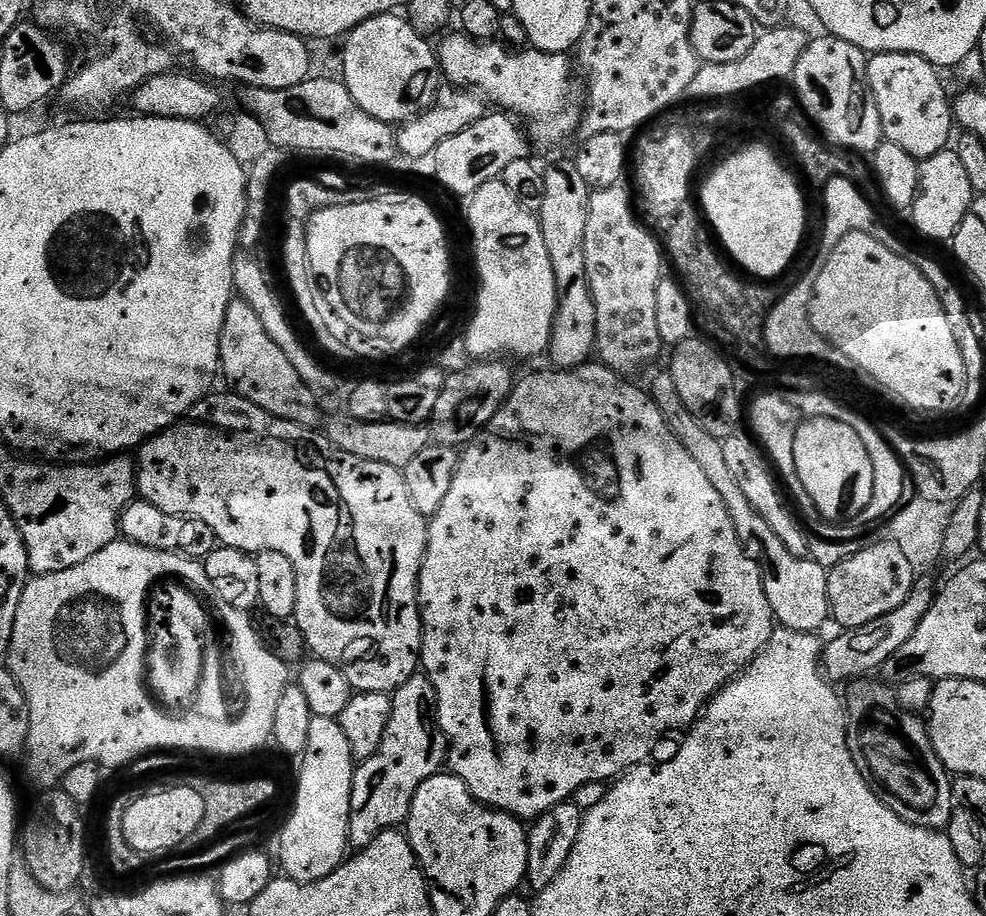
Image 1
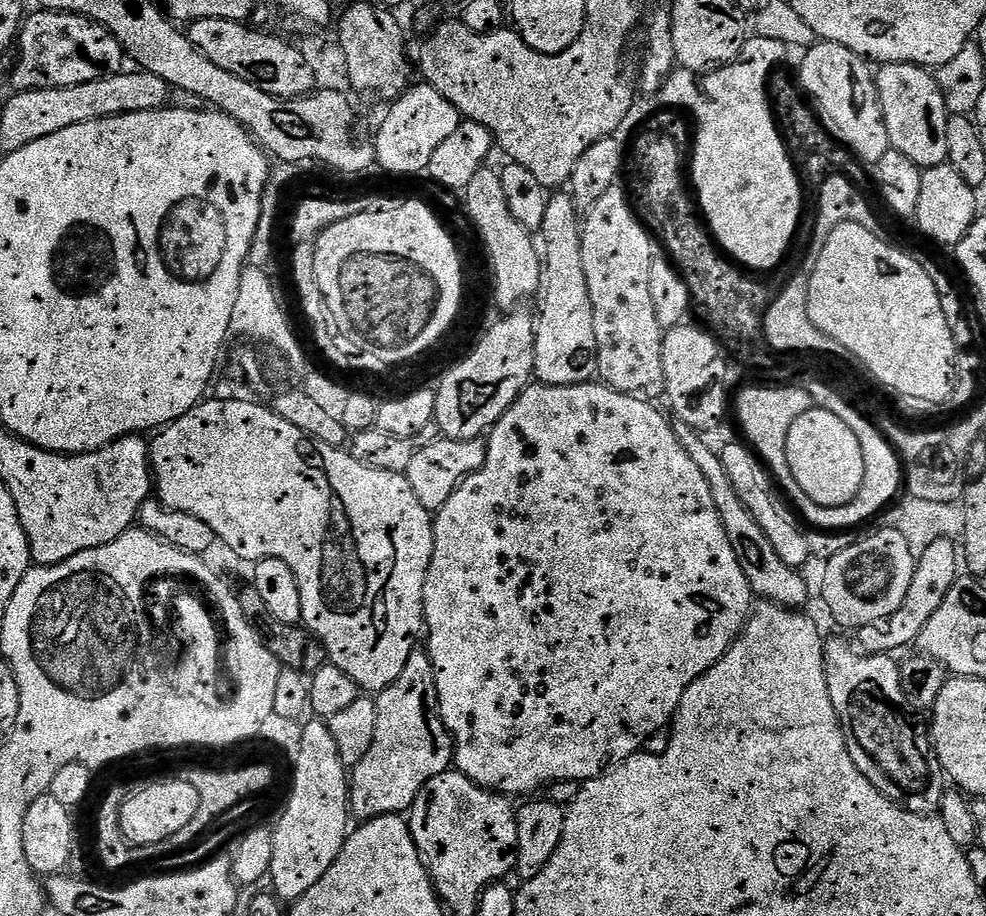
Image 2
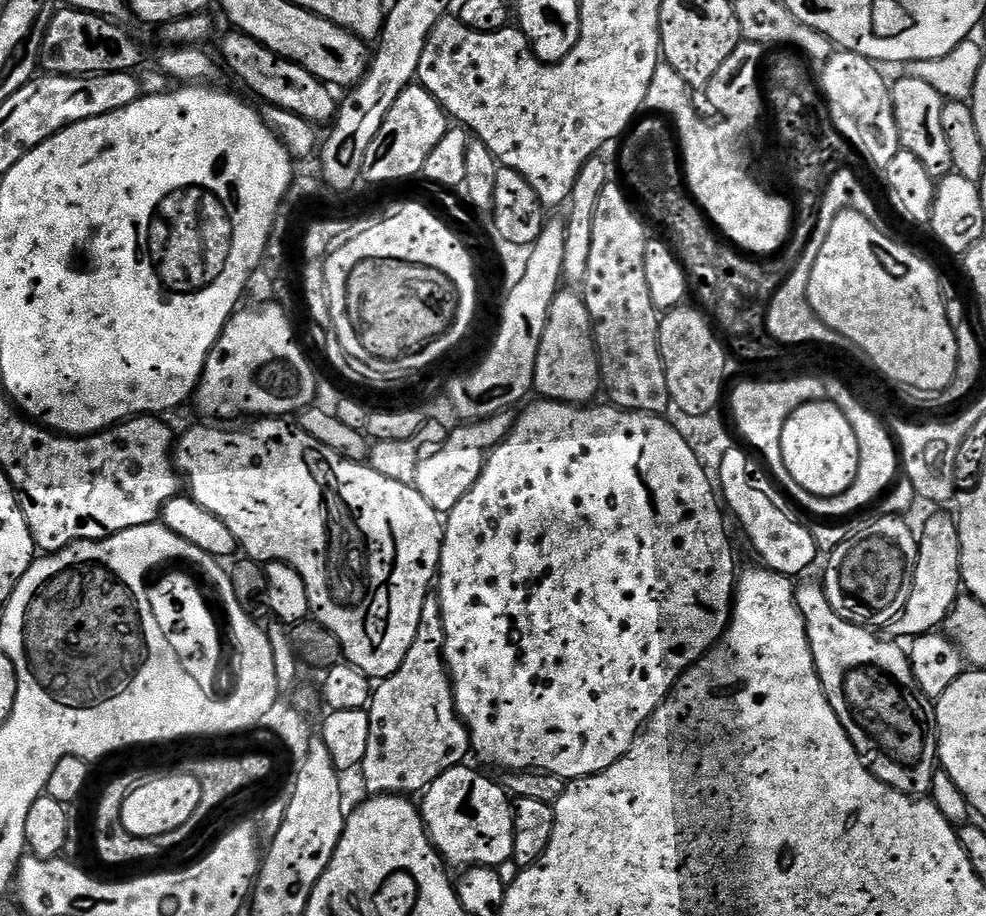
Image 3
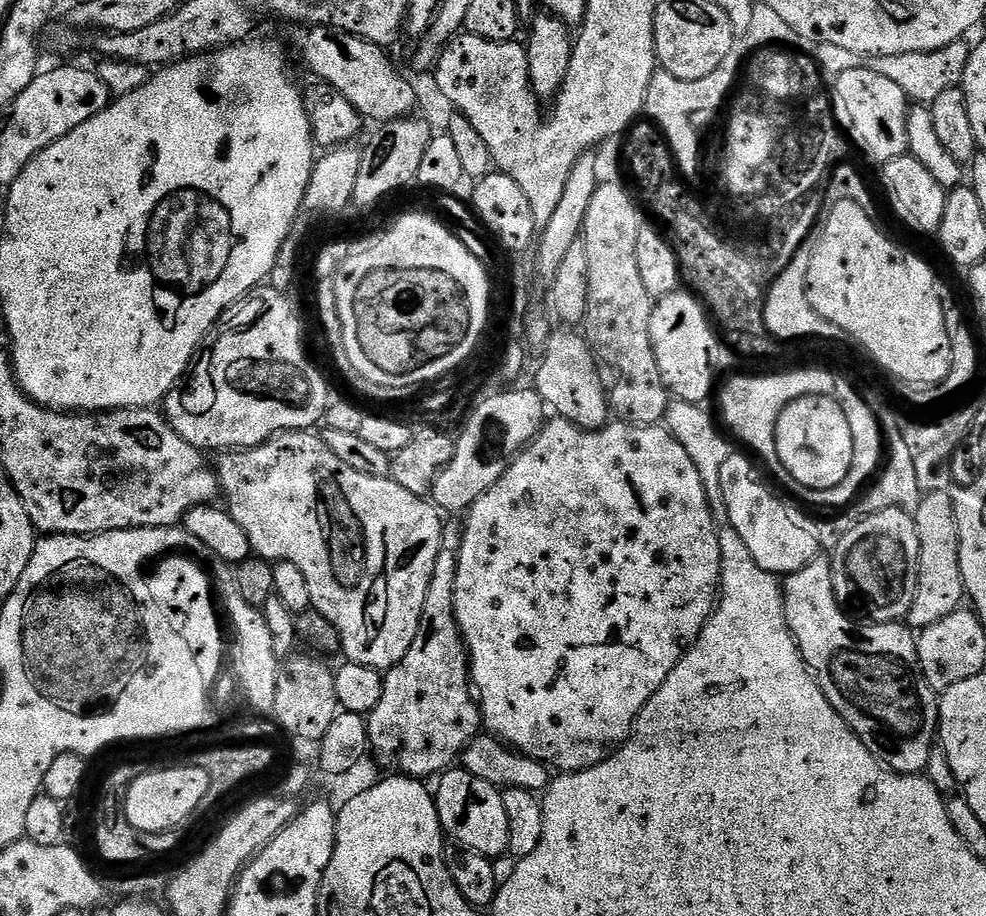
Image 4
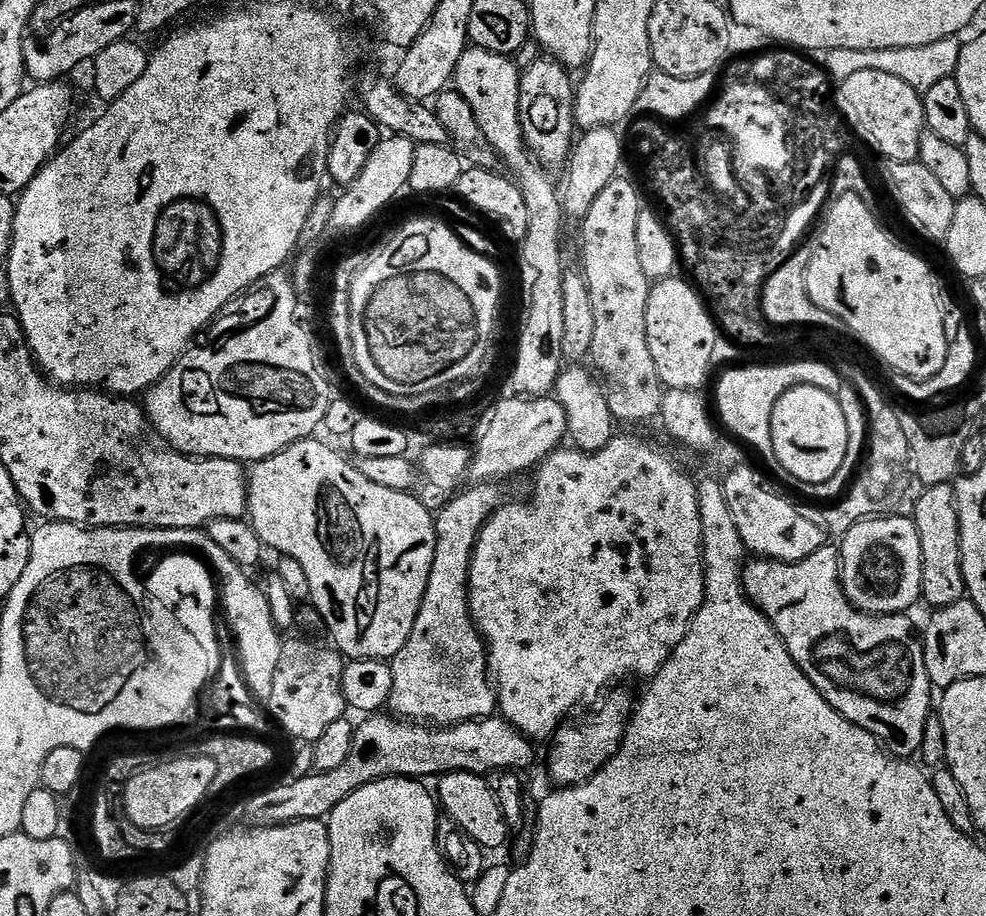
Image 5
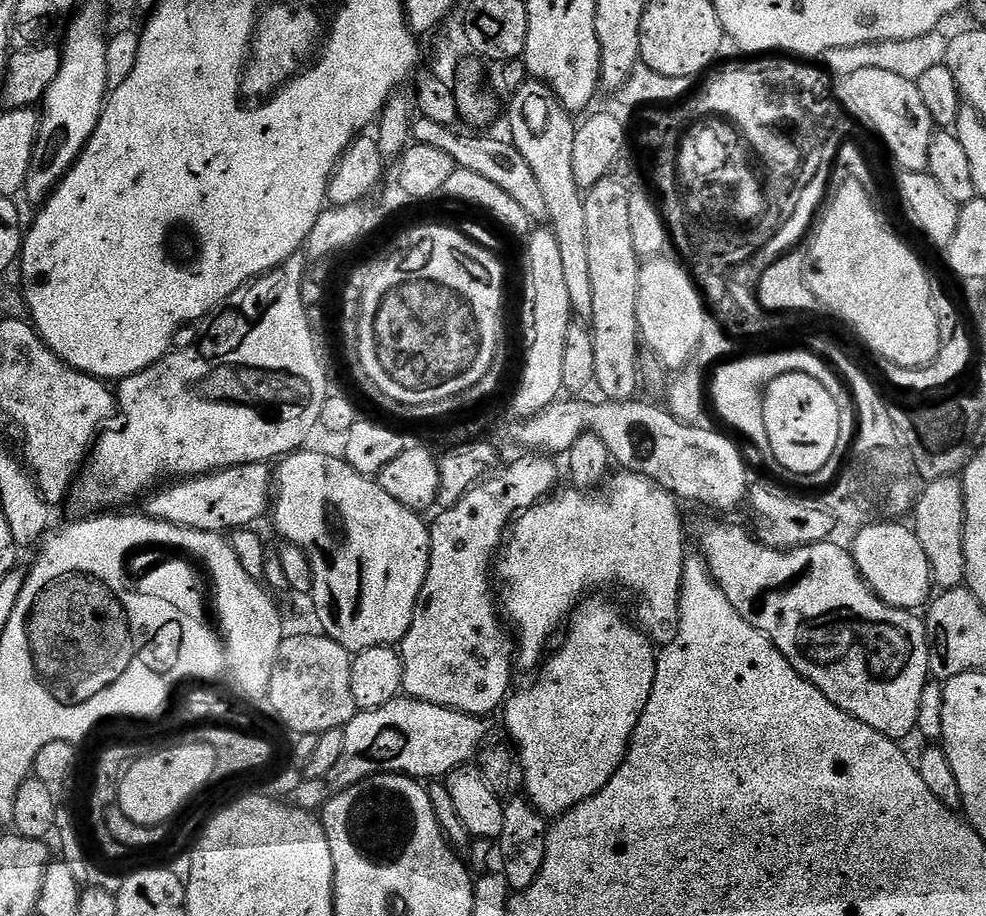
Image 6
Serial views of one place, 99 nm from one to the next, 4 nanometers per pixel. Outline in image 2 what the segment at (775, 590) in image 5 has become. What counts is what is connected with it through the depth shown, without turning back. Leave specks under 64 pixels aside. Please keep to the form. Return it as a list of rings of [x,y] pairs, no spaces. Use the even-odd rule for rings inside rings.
[[[829,639],[824,645],[824,677],[830,702],[834,702],[834,710],[850,737],[848,749],[854,758],[854,766],[866,774],[868,781],[883,796],[889,796],[901,808],[917,812],[920,816],[939,813],[946,791],[946,773],[936,757],[929,721],[920,717],[923,715],[908,701],[906,690],[902,690],[900,664],[892,661],[895,659],[891,655],[869,656],[853,648],[844,640]]]

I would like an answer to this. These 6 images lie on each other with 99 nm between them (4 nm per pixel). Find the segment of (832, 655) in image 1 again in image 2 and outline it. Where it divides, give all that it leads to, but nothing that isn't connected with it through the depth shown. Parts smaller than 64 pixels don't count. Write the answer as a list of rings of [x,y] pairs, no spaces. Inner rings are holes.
[[[947,536],[938,538],[929,548],[926,548],[924,553],[918,556],[914,578],[910,582],[910,590],[906,594],[902,606],[898,606],[898,610],[894,610],[894,614],[888,617],[887,620],[877,625],[868,624],[865,628],[859,629],[858,636],[860,636],[861,644],[859,644],[859,647],[869,656],[879,656],[881,654],[896,654],[899,648],[904,648],[907,644],[909,646],[915,645],[916,640],[926,626],[926,622],[930,622],[930,618],[934,618],[934,614],[938,611],[938,606],[942,606],[946,594],[950,594],[950,586],[954,586],[954,582],[961,575],[961,572],[962,552],[958,547],[957,541],[949,539]]]

